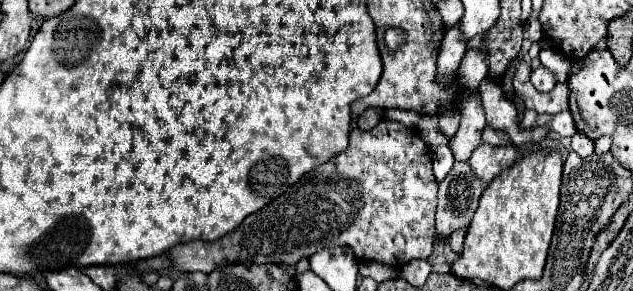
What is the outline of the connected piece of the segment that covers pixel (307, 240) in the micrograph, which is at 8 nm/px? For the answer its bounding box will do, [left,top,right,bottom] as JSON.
[167,120,437,272]

